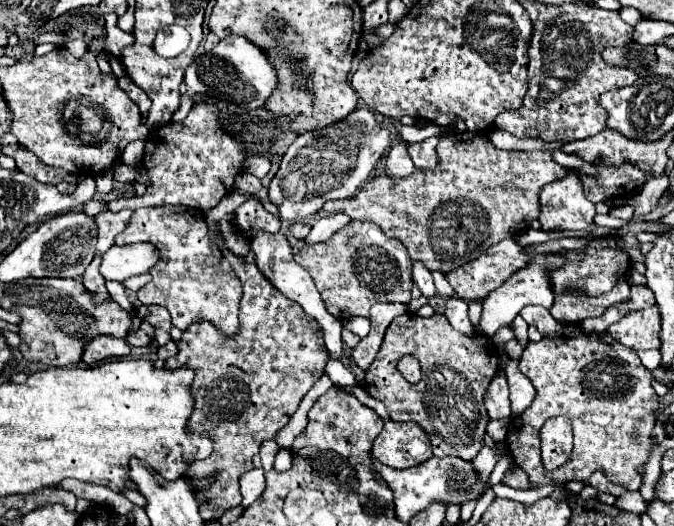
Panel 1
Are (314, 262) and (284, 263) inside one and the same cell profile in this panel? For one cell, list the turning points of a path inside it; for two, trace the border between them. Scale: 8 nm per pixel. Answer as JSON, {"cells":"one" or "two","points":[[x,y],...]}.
{"cells":"two","points":[[295,254],[295,261],[305,271],[308,271],[309,275],[313,278],[325,302],[327,311],[343,323]]}

